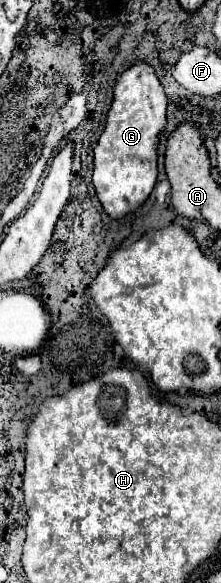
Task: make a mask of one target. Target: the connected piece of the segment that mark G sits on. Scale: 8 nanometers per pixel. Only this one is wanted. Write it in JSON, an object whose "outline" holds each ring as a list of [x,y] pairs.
{"outline":[[[135,60],[125,72],[117,76],[115,90],[113,90],[113,102],[105,118],[105,130],[99,136],[99,142],[95,144],[95,168],[93,168],[93,186],[97,192],[99,202],[103,204],[105,212],[111,218],[121,218],[127,212],[139,208],[147,196],[151,194],[155,182],[157,182],[157,142],[159,132],[165,128],[165,110],[167,110],[167,96],[165,90],[155,74],[155,68],[143,60]]]}

